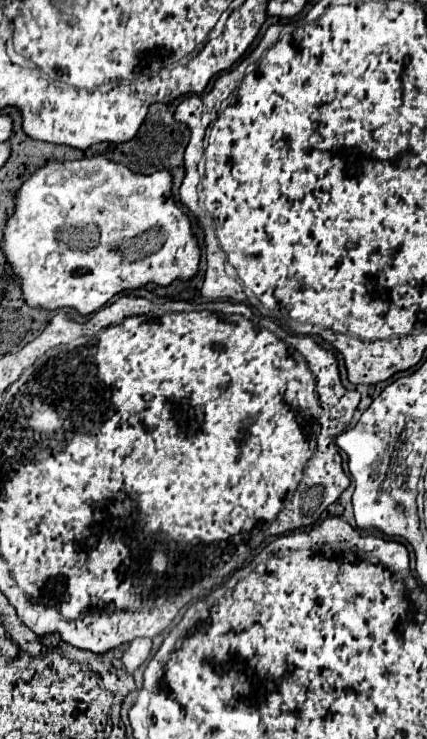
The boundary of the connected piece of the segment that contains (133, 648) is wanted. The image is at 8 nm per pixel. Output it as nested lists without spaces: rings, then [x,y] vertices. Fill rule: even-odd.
[[[134,639],[130,643],[130,647],[126,649],[126,653],[122,655],[122,663],[126,667],[128,673],[132,673],[134,669],[138,669],[150,655],[150,649],[152,649],[152,639]]]

